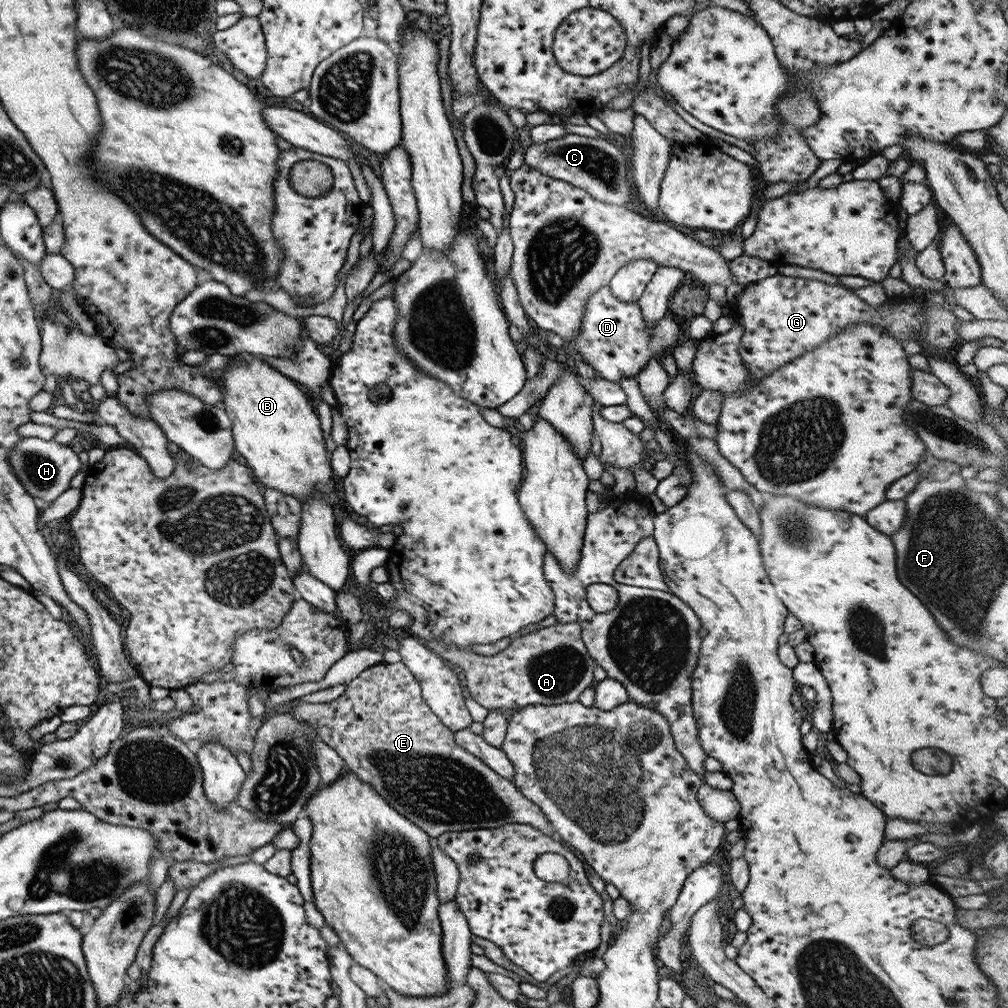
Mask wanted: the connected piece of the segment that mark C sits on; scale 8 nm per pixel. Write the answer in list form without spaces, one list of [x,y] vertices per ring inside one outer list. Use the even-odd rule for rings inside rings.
[[[567,134],[549,142],[532,143],[527,146],[522,156],[527,167],[536,169],[550,178],[571,183],[587,191],[595,200],[623,207],[632,198],[632,185],[627,176],[627,160],[613,144],[610,144],[608,137],[601,140]]]

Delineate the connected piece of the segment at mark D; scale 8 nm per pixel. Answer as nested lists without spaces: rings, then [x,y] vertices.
[[[605,285],[601,286],[599,290],[595,290],[595,292],[593,292],[593,294],[591,294],[591,296],[587,298],[587,304],[585,304],[585,310],[583,310],[583,318],[581,318],[581,326],[579,326],[579,332],[577,332],[577,336],[575,336],[573,340],[571,340],[571,344],[567,344],[569,345],[569,347],[571,347],[571,350],[565,350],[565,352],[577,351],[577,355],[581,355],[581,357],[583,357],[583,361],[587,361],[587,363],[589,363],[589,365],[593,367],[593,371],[596,372],[596,376],[598,378],[603,378],[608,382],[615,382],[616,384],[618,384],[622,381],[623,378],[631,378],[637,375],[637,373],[641,372],[641,369],[643,369],[643,365],[647,363],[647,360],[649,360],[649,358],[657,357],[660,359],[661,356],[671,353],[673,348],[677,346],[677,344],[675,344],[675,340],[677,340],[677,336],[679,336],[679,334],[679,326],[675,322],[675,320],[673,320],[670,313],[661,316],[661,318],[657,320],[657,324],[655,324],[653,328],[649,328],[649,326],[645,324],[645,320],[643,320],[643,316],[641,316],[641,310],[639,310],[639,304],[637,304],[635,300],[633,300],[633,302],[619,302],[619,300],[617,300],[617,298],[615,298],[615,296],[611,294],[611,290],[609,290],[609,287]]]

